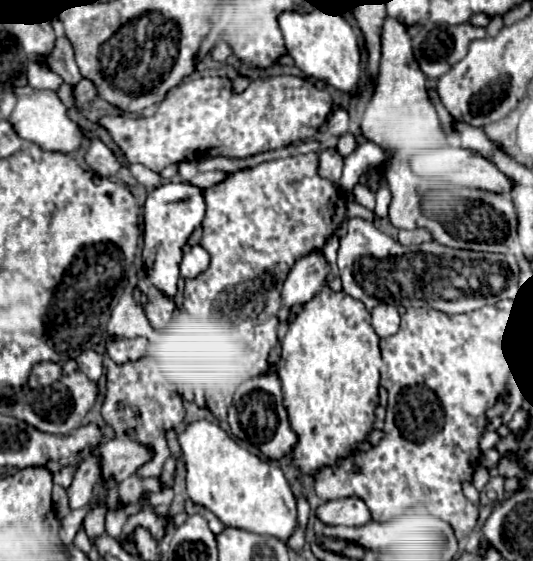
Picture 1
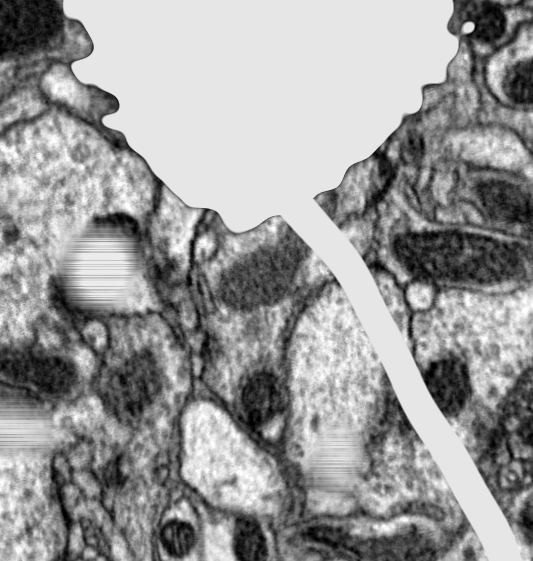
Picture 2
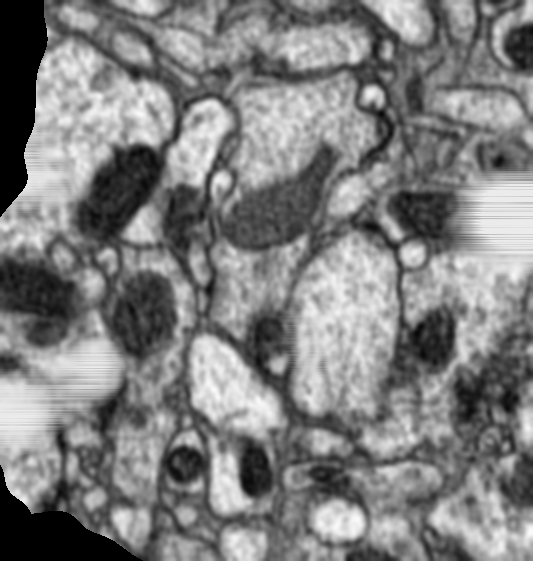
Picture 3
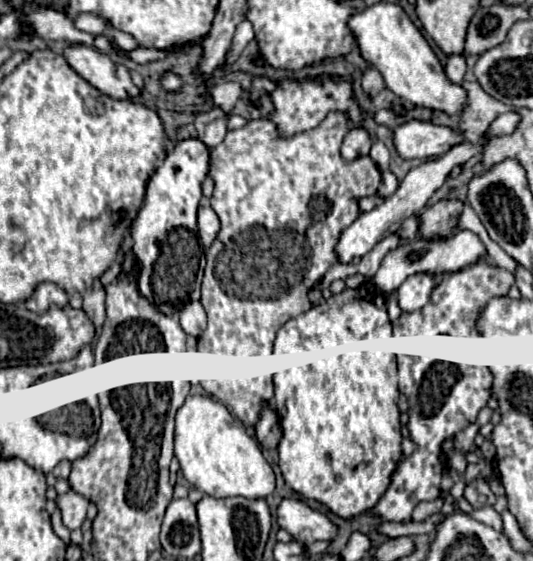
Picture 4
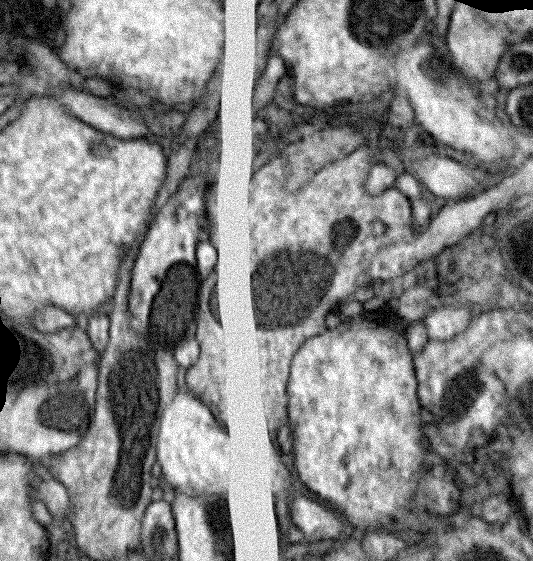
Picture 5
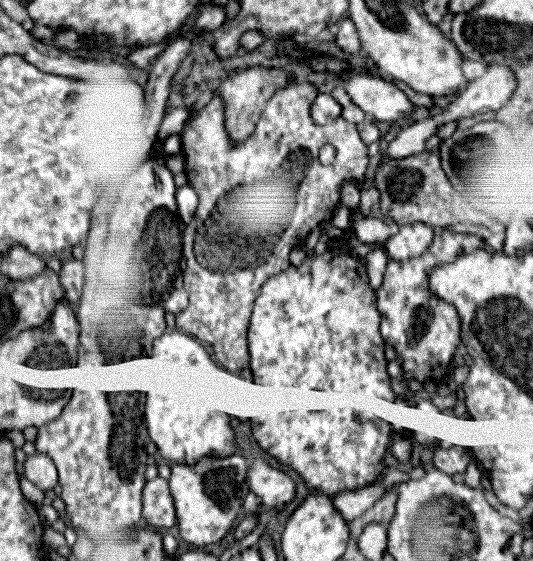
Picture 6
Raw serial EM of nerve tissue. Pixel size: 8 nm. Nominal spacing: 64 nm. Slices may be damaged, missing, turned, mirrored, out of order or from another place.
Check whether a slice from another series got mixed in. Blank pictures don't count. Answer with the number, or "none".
none

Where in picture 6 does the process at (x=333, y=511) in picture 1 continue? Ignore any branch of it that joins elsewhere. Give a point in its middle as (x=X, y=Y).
(x=276, y=490)

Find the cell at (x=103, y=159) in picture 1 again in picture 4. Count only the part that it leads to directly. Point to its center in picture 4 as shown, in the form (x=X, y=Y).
(x=113, y=79)

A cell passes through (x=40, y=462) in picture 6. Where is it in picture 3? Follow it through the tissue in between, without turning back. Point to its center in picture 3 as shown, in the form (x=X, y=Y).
(x=83, y=435)

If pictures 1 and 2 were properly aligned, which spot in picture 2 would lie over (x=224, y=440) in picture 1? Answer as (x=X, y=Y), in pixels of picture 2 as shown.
(x=225, y=422)

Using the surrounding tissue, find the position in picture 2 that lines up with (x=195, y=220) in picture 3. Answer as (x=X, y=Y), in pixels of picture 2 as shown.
(x=183, y=285)

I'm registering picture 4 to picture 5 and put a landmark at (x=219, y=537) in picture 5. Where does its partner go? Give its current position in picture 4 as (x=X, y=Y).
(x=239, y=534)

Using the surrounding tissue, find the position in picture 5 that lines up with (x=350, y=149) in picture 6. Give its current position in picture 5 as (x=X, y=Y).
(x=399, y=224)

